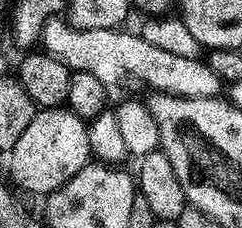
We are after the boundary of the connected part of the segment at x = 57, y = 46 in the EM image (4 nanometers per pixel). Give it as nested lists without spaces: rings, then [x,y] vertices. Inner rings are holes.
[[[54,16],[44,24],[39,42],[44,51],[50,53],[51,56],[57,57],[67,68],[74,72],[96,75],[102,84],[108,88],[141,82],[157,90],[156,93],[172,95],[176,99],[181,97],[213,97],[220,95],[223,83],[213,73],[213,70],[209,69],[204,59],[200,57],[185,58],[185,56],[177,56],[177,54],[161,50],[161,48],[149,44],[149,42],[134,31],[133,33],[123,31],[124,29],[121,28],[102,28],[101,30],[77,28],[73,27],[70,21],[67,21],[64,17]]]

